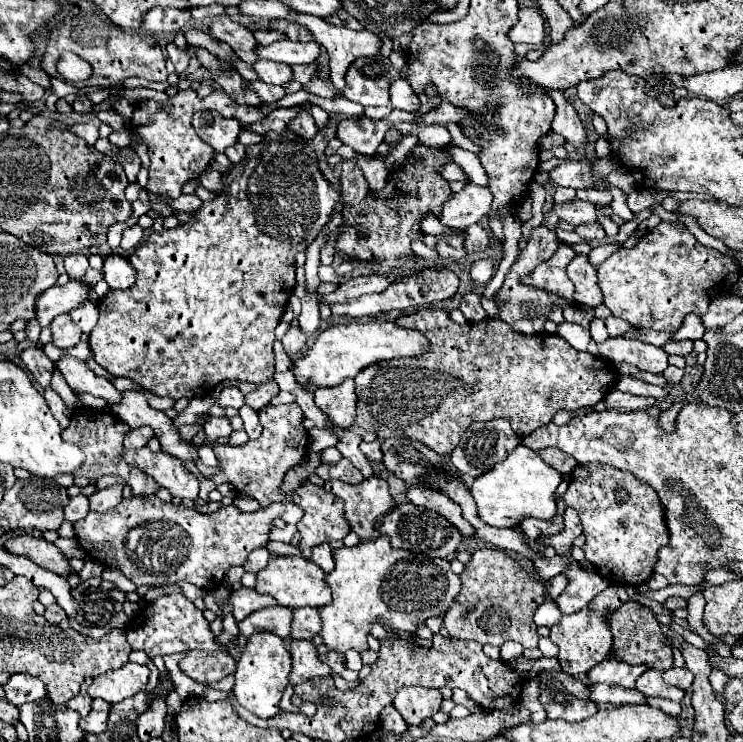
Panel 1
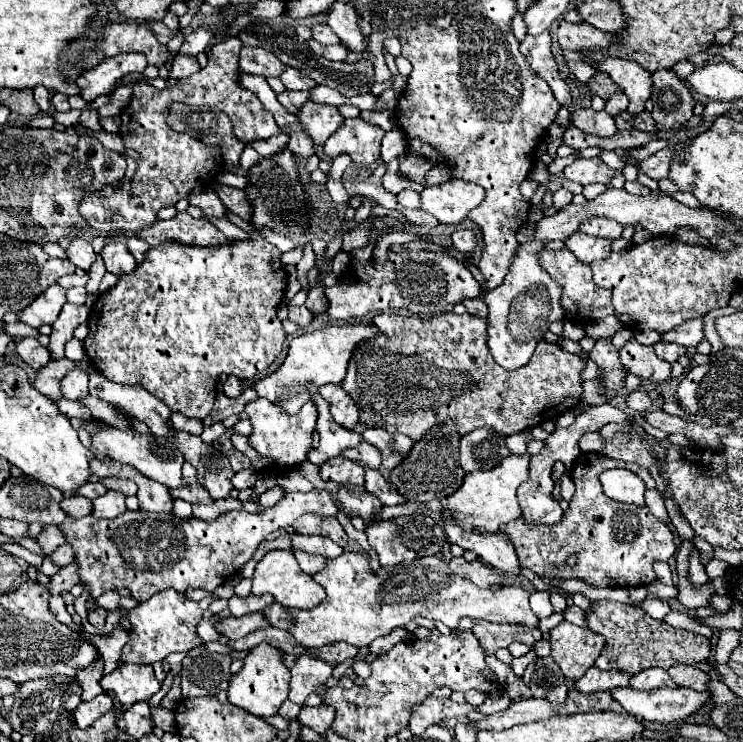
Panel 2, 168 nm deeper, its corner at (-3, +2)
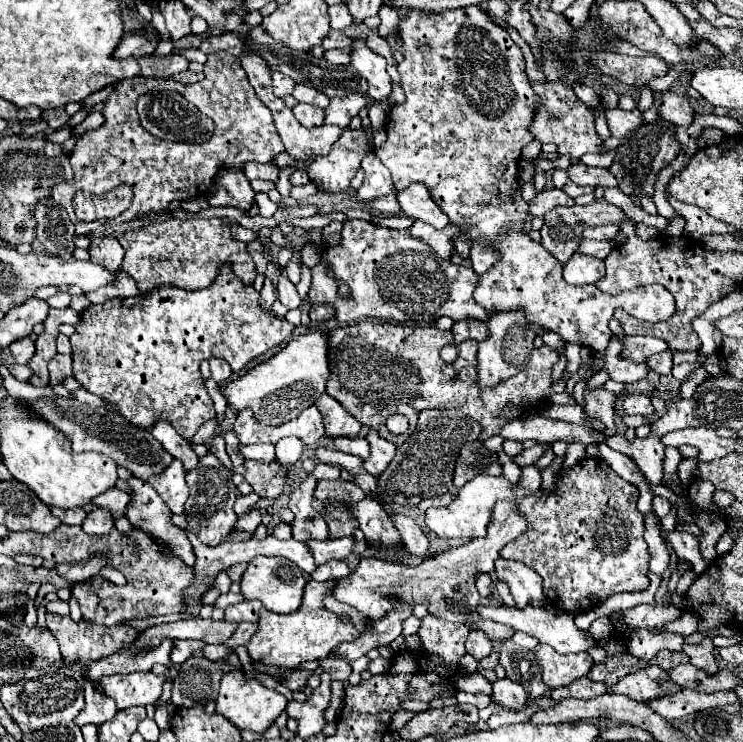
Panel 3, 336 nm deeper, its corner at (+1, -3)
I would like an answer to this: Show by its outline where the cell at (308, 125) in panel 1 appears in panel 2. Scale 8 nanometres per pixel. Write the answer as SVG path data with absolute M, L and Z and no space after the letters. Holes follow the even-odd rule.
M291 133L289 135L289 147L293 149L293 153L297 153L301 159L313 155L313 139L307 133Z

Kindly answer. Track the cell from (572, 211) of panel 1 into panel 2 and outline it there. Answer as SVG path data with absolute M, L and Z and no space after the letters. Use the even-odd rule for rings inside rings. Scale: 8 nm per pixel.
M589 217L589 219L581 221L579 231L587 233L587 235L599 235L605 239L617 239L617 237L621 237L623 225L609 217Z

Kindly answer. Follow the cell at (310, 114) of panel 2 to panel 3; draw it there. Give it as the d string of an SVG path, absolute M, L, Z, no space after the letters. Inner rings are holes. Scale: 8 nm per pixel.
M349 94L343 98L331 98L329 110L325 110L325 124L335 124L347 128L351 118L359 114L361 108L367 106L367 98L363 94Z

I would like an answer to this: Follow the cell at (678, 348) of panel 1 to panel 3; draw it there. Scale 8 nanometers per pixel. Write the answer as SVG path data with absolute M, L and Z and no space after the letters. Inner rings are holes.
M665 350L665 352L649 358L647 366L649 366L651 370L655 370L657 374L669 374L671 368L673 368L673 354L669 354L669 350Z

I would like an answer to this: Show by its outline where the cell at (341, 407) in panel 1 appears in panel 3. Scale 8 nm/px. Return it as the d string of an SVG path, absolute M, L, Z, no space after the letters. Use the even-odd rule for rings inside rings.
M323 394L321 398L317 398L315 406L319 408L319 412L323 416L323 426L325 426L327 436L355 438L359 434L361 422L357 422L353 416L349 416L349 412L329 394Z

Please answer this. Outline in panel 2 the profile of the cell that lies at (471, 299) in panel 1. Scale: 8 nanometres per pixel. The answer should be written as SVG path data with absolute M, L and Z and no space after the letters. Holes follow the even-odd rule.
M475 297L475 299L465 299L463 305L467 307L467 313L471 315L477 315L477 317L487 317L487 305L481 297Z

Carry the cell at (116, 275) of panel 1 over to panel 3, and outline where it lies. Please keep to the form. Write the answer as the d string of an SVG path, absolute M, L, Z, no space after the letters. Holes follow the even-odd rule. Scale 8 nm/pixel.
M97 236L97 238L91 238L89 256L91 256L93 262L97 262L99 266L103 266L107 270L119 270L121 262L123 262L123 256L125 256L125 250L117 242L117 238Z

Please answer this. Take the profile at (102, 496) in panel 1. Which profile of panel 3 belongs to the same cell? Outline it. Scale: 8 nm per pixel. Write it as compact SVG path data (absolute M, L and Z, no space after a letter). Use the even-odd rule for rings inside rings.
M93 508L85 522L81 524L81 528L87 532L87 534L95 534L95 536L107 536L111 530L113 530L113 518L109 514L109 510L105 508Z

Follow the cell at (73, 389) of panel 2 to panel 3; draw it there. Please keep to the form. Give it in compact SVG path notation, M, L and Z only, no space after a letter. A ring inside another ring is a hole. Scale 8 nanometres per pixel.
M55 354L49 362L51 384L61 384L63 376L71 376L71 356L69 354Z

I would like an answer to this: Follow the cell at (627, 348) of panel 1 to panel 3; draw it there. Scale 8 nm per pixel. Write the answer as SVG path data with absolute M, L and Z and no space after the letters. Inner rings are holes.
M611 338L607 352L605 352L605 368L611 380L617 382L637 382L643 380L649 372L647 364L633 364L633 362L621 362L621 342Z

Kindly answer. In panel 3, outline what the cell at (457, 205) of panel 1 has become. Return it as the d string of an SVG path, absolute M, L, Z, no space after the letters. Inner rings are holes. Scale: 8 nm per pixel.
M411 184L405 190L397 192L397 202L399 202L401 212L405 216L411 216L415 220L423 220L437 230L441 230L449 224L449 218L429 198L429 190L425 190L425 186L421 186L421 184Z

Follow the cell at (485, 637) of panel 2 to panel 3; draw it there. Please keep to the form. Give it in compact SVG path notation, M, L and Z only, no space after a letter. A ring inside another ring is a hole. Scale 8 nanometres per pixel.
M471 630L465 646L467 654L471 654L475 660L483 660L491 652L491 640L481 630Z

